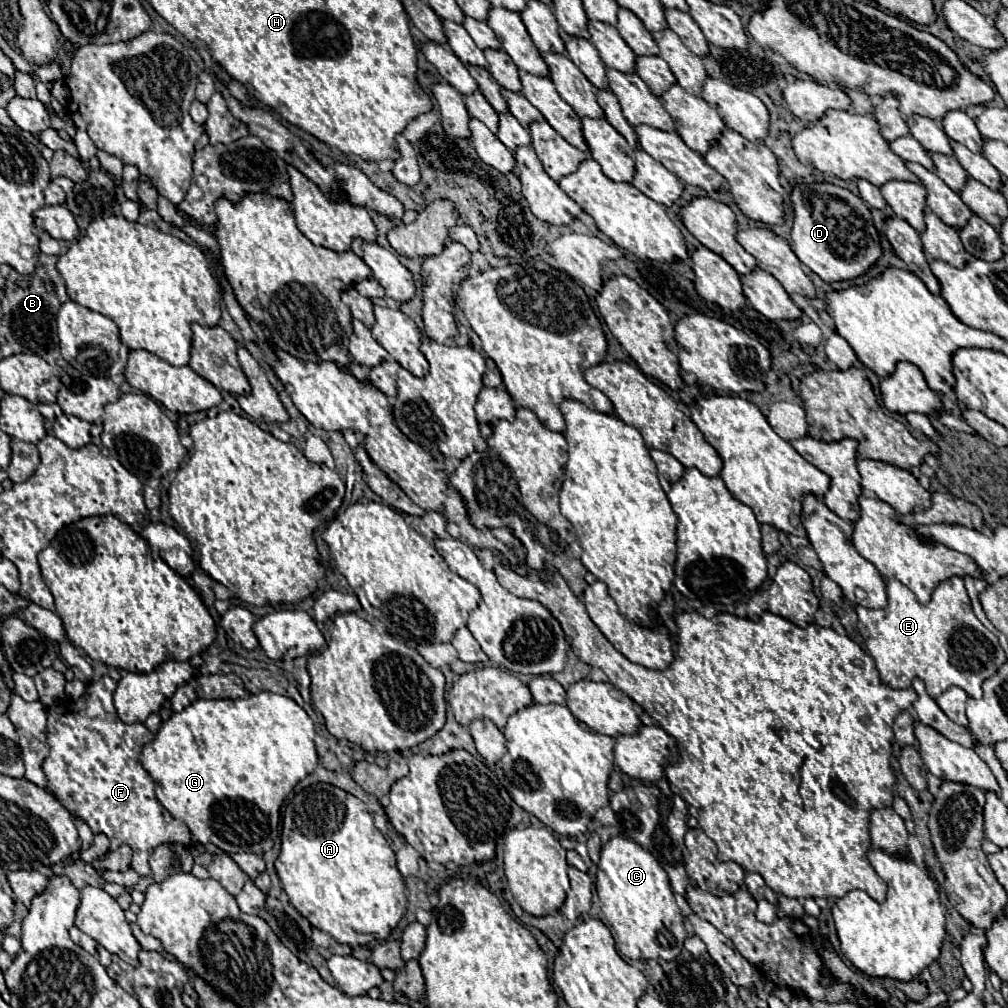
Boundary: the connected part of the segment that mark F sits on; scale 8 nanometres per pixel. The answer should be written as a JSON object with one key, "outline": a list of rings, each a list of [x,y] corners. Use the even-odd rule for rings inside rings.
{"outline":[[[104,675],[98,681],[92,681],[86,687],[86,693],[72,703],[74,707],[52,707],[48,711],[48,725],[46,725],[46,737],[50,753],[42,763],[44,775],[48,779],[46,789],[74,815],[88,823],[92,833],[104,833],[110,839],[110,851],[118,849],[120,845],[130,845],[134,851],[132,865],[134,871],[142,877],[150,877],[150,865],[148,859],[152,851],[162,843],[178,843],[182,847],[190,847],[190,829],[176,821],[164,807],[158,803],[154,795],[154,783],[150,775],[140,765],[140,751],[144,743],[150,743],[154,739],[154,733],[144,723],[132,723],[126,725],[118,719],[116,707],[112,703],[116,691],[116,681],[112,681],[108,675]]]}

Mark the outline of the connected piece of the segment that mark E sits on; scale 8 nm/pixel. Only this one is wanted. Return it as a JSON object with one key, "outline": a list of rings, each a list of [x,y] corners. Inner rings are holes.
{"outline":[[[948,577],[942,583],[938,583],[938,587],[932,593],[932,599],[926,605],[920,605],[914,593],[896,579],[890,579],[886,583],[886,593],[888,593],[888,605],[884,609],[856,607],[858,631],[864,637],[866,651],[876,661],[882,685],[892,689],[908,689],[912,681],[918,677],[926,683],[926,691],[934,699],[952,685],[962,687],[970,697],[978,699],[982,695],[980,687],[982,681],[992,677],[1000,669],[1000,665],[1006,661],[1006,655],[998,643],[998,637],[992,631],[988,631],[974,615],[962,579]]]}

